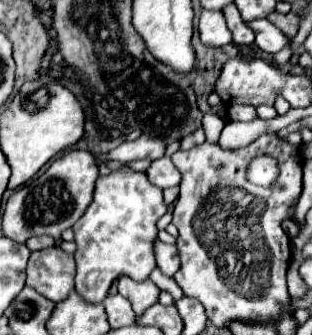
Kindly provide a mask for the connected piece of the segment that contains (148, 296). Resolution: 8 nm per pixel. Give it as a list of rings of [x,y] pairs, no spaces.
[[[126,275],[118,279],[118,291],[122,297],[126,297],[132,303],[132,309],[138,317],[158,301],[158,293],[160,293],[160,289],[150,279],[134,281]]]

